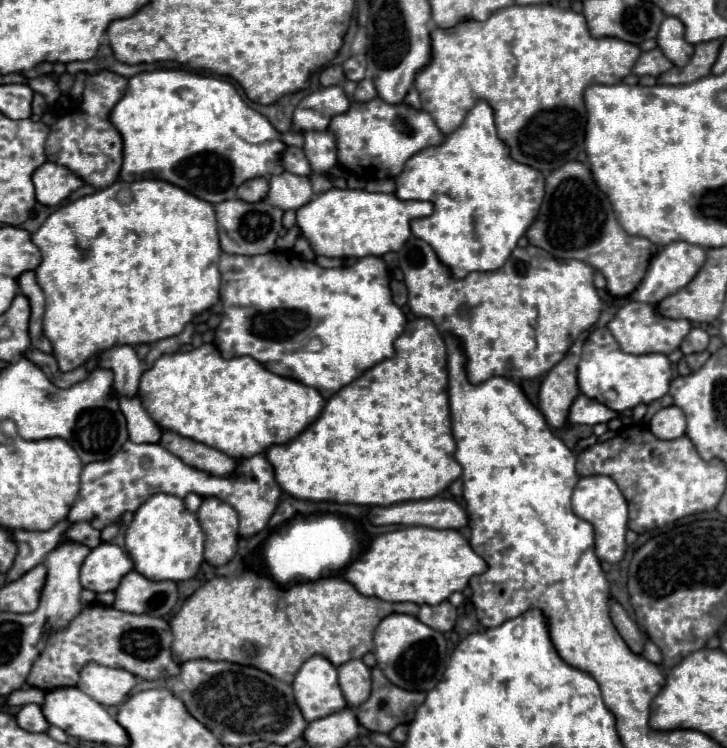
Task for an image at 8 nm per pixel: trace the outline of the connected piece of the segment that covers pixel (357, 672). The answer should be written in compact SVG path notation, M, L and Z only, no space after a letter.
M348 660L338 668L338 682L348 706L356 708L370 696L370 668L362 660Z

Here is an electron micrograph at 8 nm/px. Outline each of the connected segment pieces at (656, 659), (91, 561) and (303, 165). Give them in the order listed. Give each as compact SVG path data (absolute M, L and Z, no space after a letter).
M646 640L642 656L644 656L644 658L648 658L650 662L654 662L654 664L660 664L660 662L662 662L662 656L660 656L660 650L656 648L656 644L652 644L652 640Z
M102 542L98 548L94 548L88 558L82 564L80 582L84 588L102 594L116 590L120 580L134 568L128 554L116 546Z
M290 146L286 152L284 152L284 168L292 174L298 174L298 176L312 176L312 168L308 164L308 158L304 156L302 148L294 148Z

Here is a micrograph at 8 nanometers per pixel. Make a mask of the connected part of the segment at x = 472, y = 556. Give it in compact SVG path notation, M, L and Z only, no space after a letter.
M406 526L396 532L376 536L370 542L370 548L366 548L364 554L348 566L344 576L364 596L376 596L386 602L440 604L450 594L462 592L472 576L486 570L488 564L484 564L458 530Z

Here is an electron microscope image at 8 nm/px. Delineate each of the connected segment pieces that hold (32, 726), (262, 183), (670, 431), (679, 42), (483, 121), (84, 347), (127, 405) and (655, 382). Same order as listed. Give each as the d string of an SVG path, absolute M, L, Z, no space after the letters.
M38 704L22 706L20 712L16 714L16 722L20 724L20 728L24 728L28 732L48 732L48 728L50 728L48 720L44 720L42 706L38 706Z
M252 178L236 190L236 196L244 202L260 202L266 198L266 194L268 194L268 178Z
M676 406L662 408L650 418L648 426L650 426L650 432L660 440L680 438L684 434L684 428L686 428L684 412L680 412L680 408L676 408Z
M666 16L664 24L660 26L658 46L664 56L668 56L668 60L672 60L678 68L688 64L694 52L694 46L688 44L684 38L684 24L676 16Z
M480 100L480 102L468 112L468 116L466 116L466 120L462 122L462 126L460 126L456 132L452 132L452 134L444 140L444 144L440 144L438 148L436 148L436 146L426 148L426 150L422 150L422 152L414 154L414 156L406 162L406 168L404 168L402 174L396 178L396 196L404 201L422 200L434 204L432 216L428 216L428 218L418 218L418 220L412 222L412 234L414 234L416 238L428 242L428 244L434 248L434 252L440 254L440 262L446 264L446 266L452 270L452 276L464 278L464 276L470 274L470 272L492 272L492 270L498 270L498 268L504 266L506 258L508 258L510 252L516 248L518 240L526 234L526 230L530 228L530 224L532 224L532 222L536 220L536 216L538 216L538 210L540 210L540 204L542 204L542 198L544 198L544 176L542 176L542 172L536 172L534 168L528 168L526 164L520 164L520 162L512 160L512 156L510 156L510 152L508 152L508 146L506 146L506 144L498 138L498 134L496 134L494 110L490 108L488 102Z
M116 180L116 184L98 190L90 196L82 196L74 202L68 202L60 206L56 212L52 212L46 222L32 234L32 242L42 252L42 264L34 270L36 280L46 296L46 312L44 312L44 334L54 346L54 356L58 360L58 366L62 372L70 372L78 366L82 366L92 356L120 344L152 344L156 340L176 336L184 330L184 326L200 312L208 310L218 302L218 290L220 290L220 270L218 270L218 258L220 258L220 244L218 244L218 226L216 226L216 214L214 206L192 196L190 192L184 192L182 188L176 188L174 184L168 184L166 180L138 180L138 182L124 182Z
M118 396L120 408L128 420L128 432L132 442L158 442L160 440L160 428L150 418L150 414L144 410L138 398L124 398Z
M594 328L582 346L582 358L578 364L580 392L594 398L616 412L630 410L638 404L650 404L668 392L672 380L672 364L664 354L626 354L608 328Z

